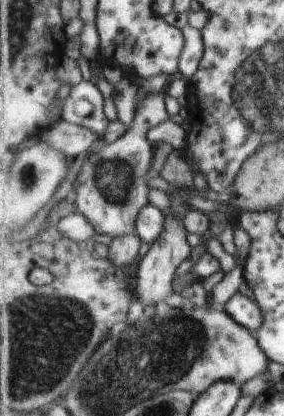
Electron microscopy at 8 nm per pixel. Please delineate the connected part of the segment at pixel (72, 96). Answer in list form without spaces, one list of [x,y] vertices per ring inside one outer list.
[[[81,81],[77,85],[71,85],[63,103],[62,120],[91,129],[97,135],[95,143],[99,145],[99,141],[103,141],[107,133],[109,119],[105,119],[105,113],[103,113],[105,97],[97,89],[97,85],[92,81]]]

